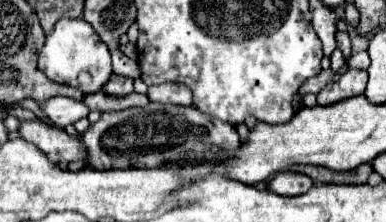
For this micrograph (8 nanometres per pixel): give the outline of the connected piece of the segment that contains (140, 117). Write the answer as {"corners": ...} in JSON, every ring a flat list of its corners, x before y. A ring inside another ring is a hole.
{"corners":[[149,102,143,108,121,112,103,112,101,118,81,134,89,152,89,166,95,170,125,168,159,168,171,164,179,156,235,152,241,146,235,126,211,118,193,106,175,106]]}

